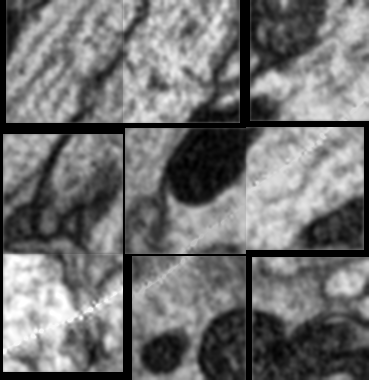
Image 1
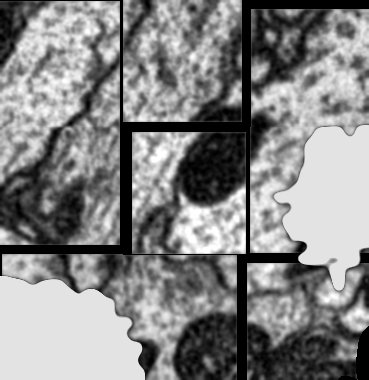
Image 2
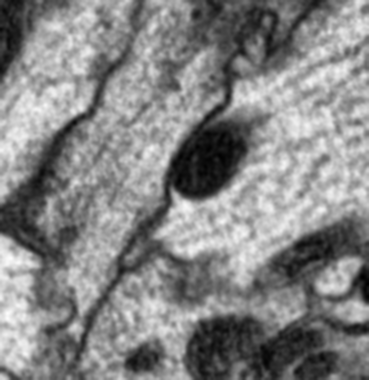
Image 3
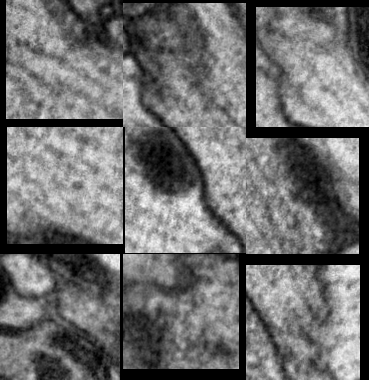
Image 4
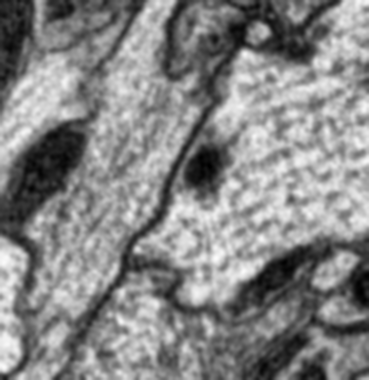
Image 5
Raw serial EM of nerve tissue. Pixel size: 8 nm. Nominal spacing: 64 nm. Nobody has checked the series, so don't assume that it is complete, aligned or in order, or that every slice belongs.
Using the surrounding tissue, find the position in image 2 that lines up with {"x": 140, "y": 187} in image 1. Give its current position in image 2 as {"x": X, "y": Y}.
{"x": 153, "y": 187}

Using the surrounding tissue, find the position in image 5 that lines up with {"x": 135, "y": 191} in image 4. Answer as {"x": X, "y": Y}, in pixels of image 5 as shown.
{"x": 234, "y": 195}

